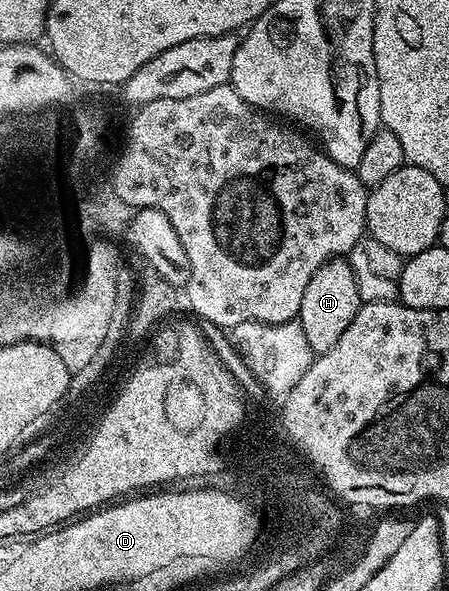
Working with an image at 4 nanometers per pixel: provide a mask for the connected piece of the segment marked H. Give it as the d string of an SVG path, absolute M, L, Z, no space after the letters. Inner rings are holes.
M339 257L320 265L320 269L312 273L308 289L304 289L304 301L300 301L296 321L304 329L304 337L308 337L308 345L315 353L332 349L332 345L340 341L340 333L348 329L352 317L356 317L358 308L364 302L364 296L358 292L358 279L346 262L345 258Z

